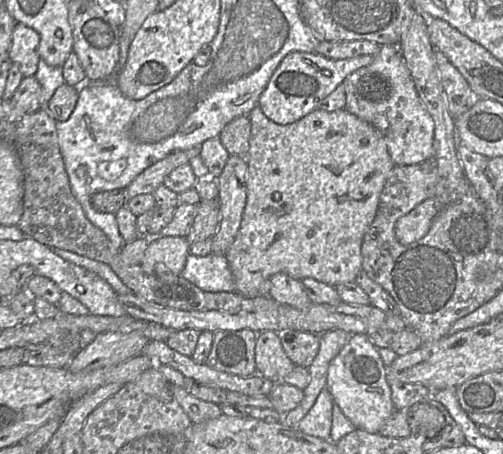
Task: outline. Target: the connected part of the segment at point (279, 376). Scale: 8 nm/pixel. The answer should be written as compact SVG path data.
M274 331L258 333L255 346L257 374L280 383L295 365L285 354L279 334Z

